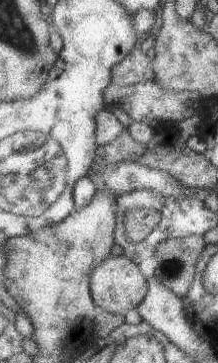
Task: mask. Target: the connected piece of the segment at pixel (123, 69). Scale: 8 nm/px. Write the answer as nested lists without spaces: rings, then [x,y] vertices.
[[[138,45],[127,59],[113,68],[112,73],[112,83],[118,86],[140,84],[155,78],[154,61]]]

